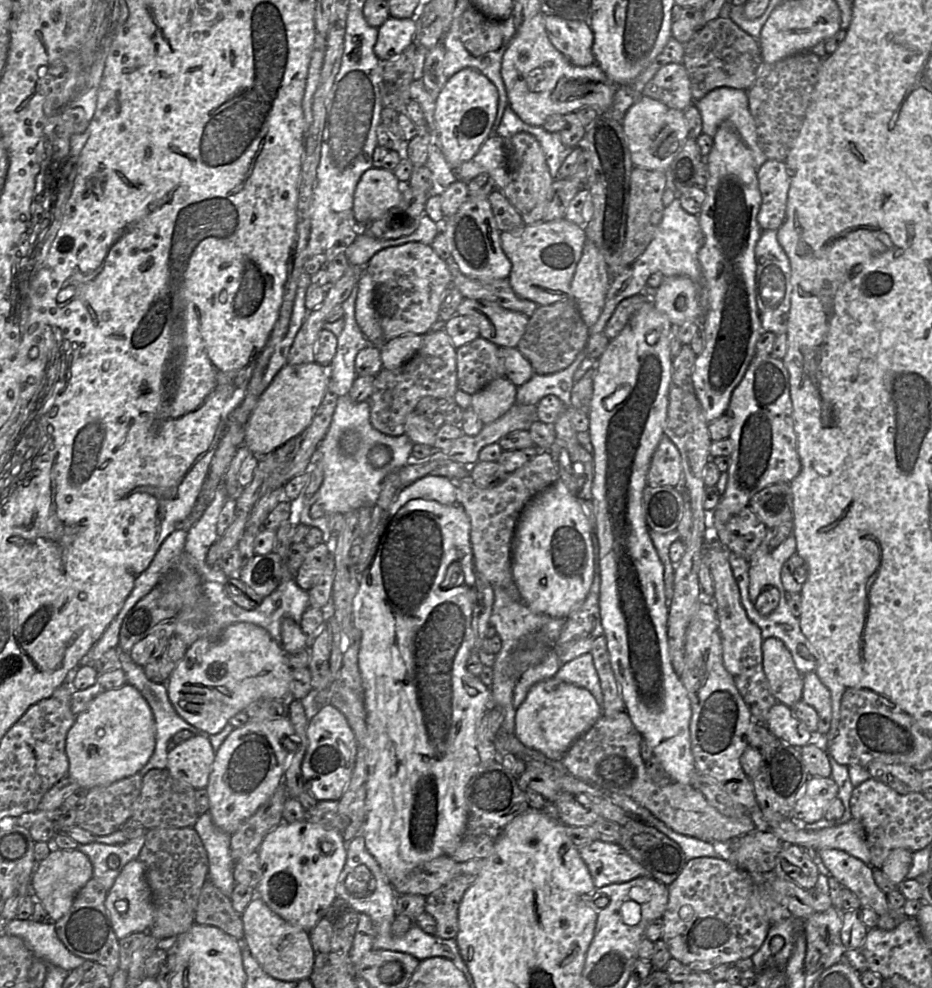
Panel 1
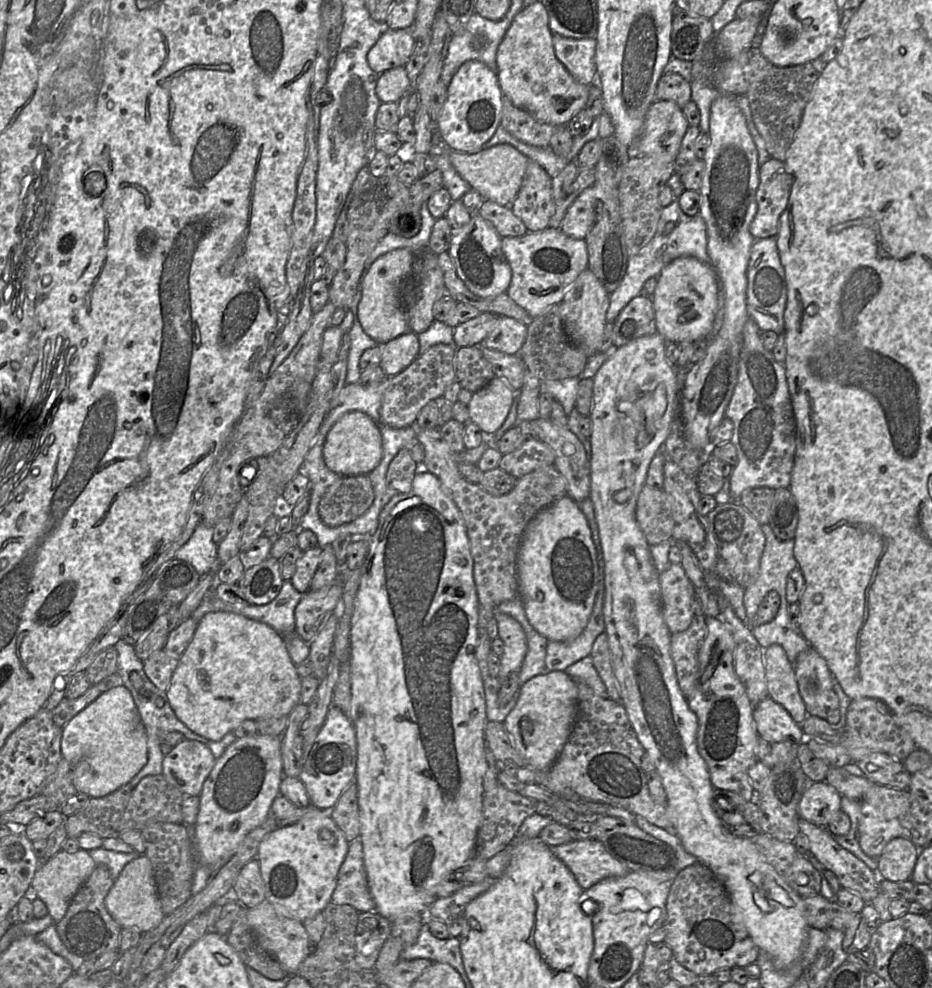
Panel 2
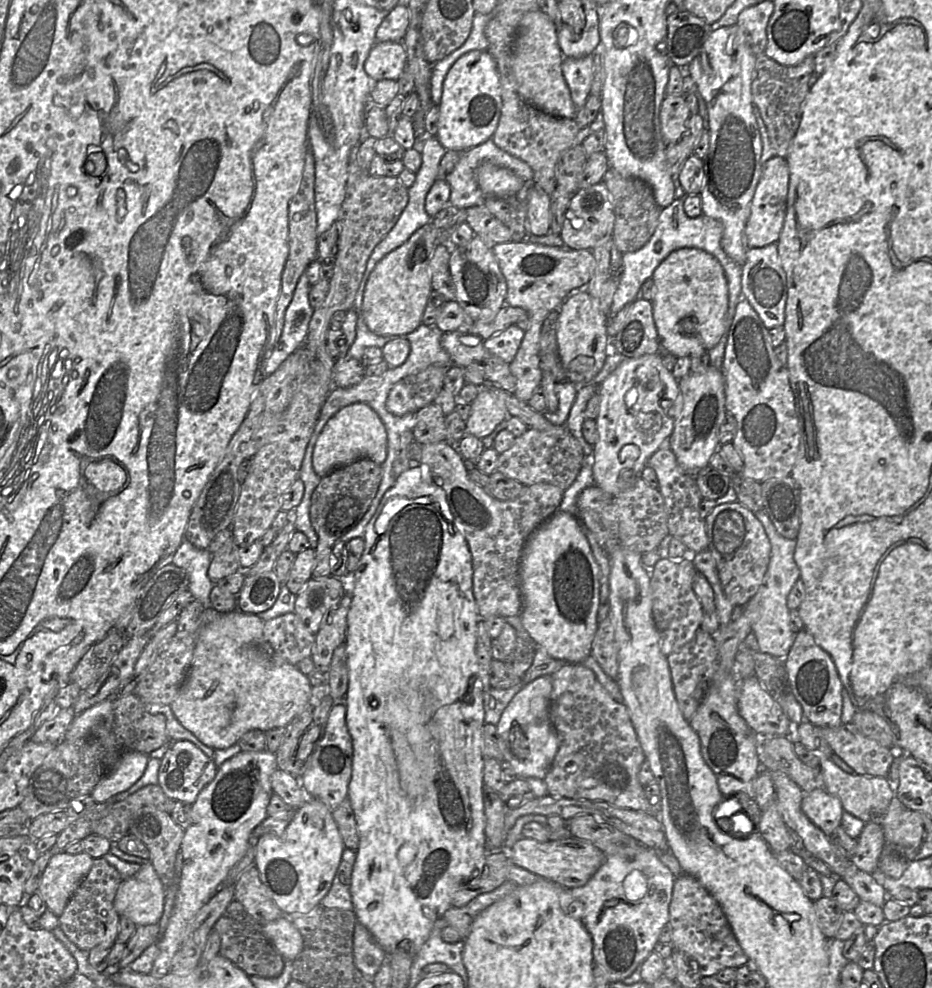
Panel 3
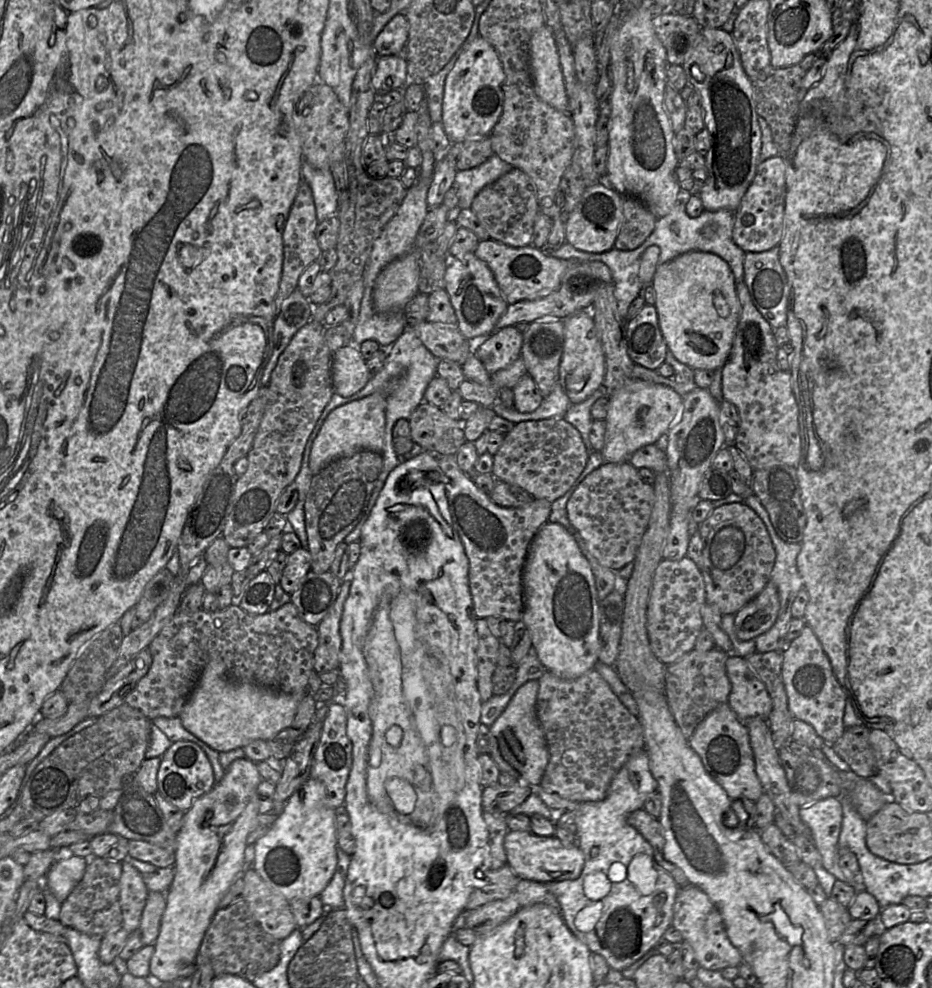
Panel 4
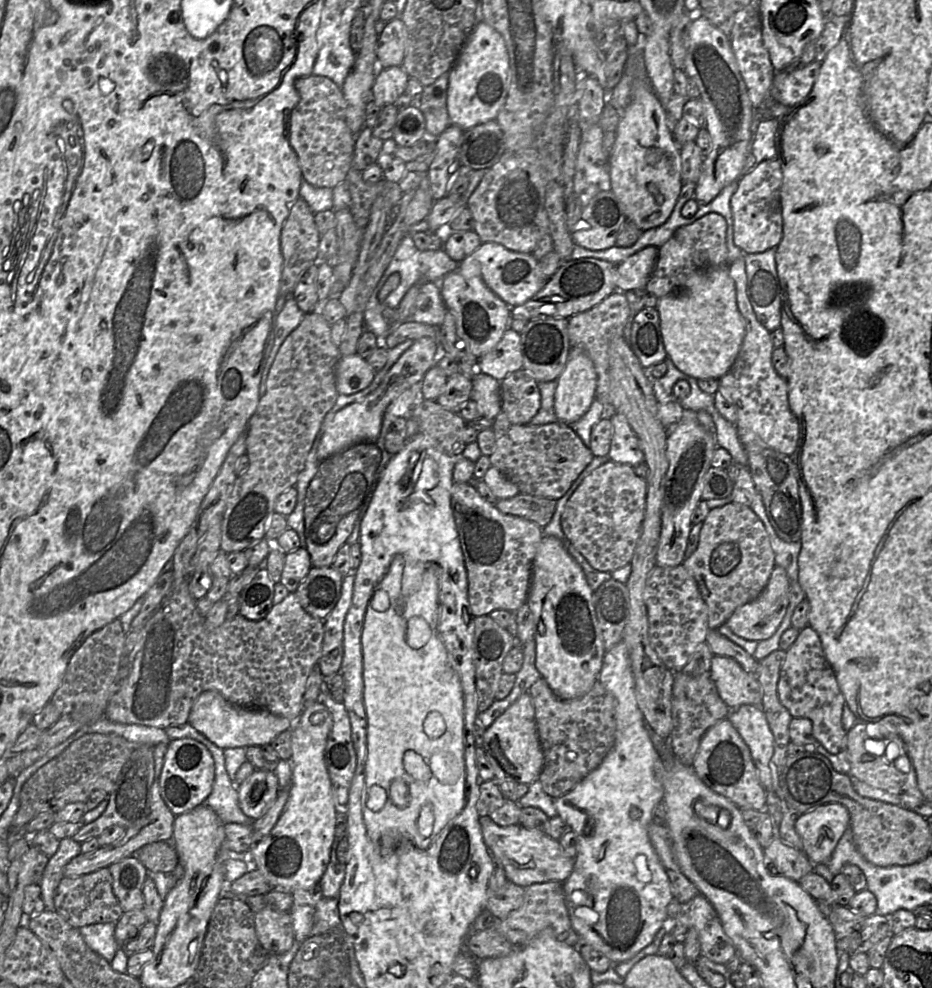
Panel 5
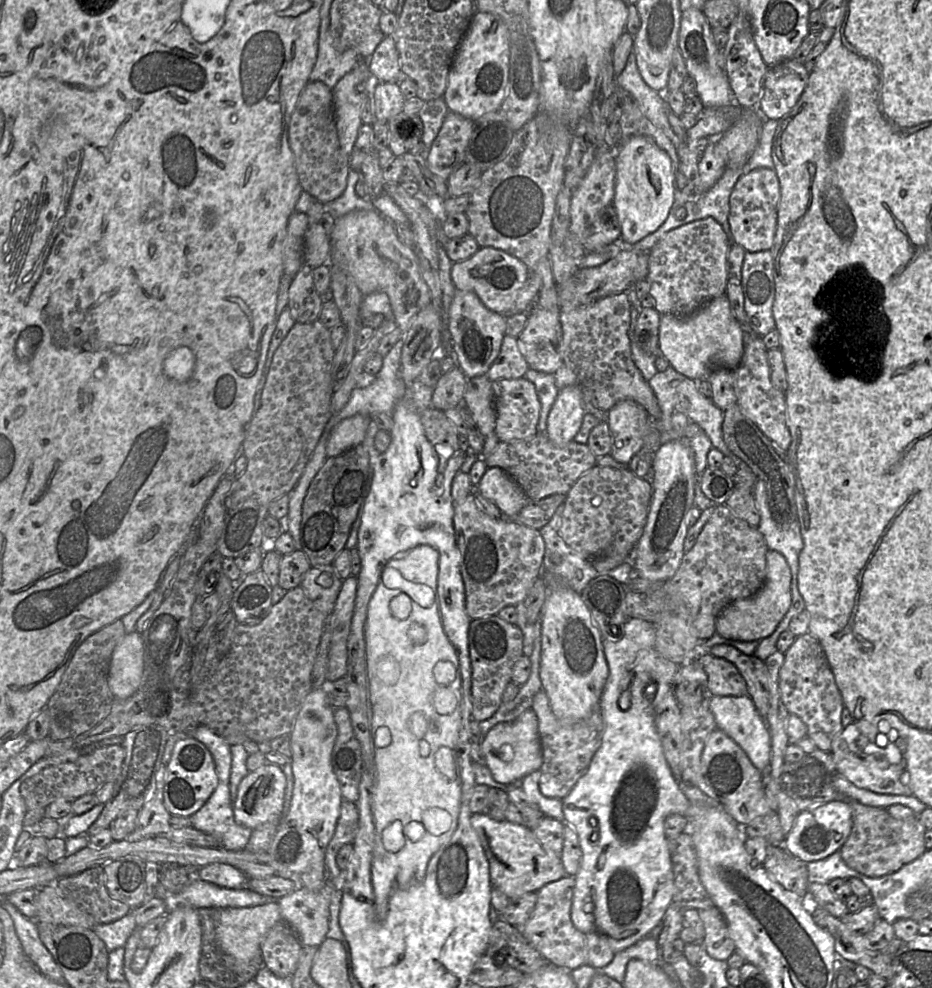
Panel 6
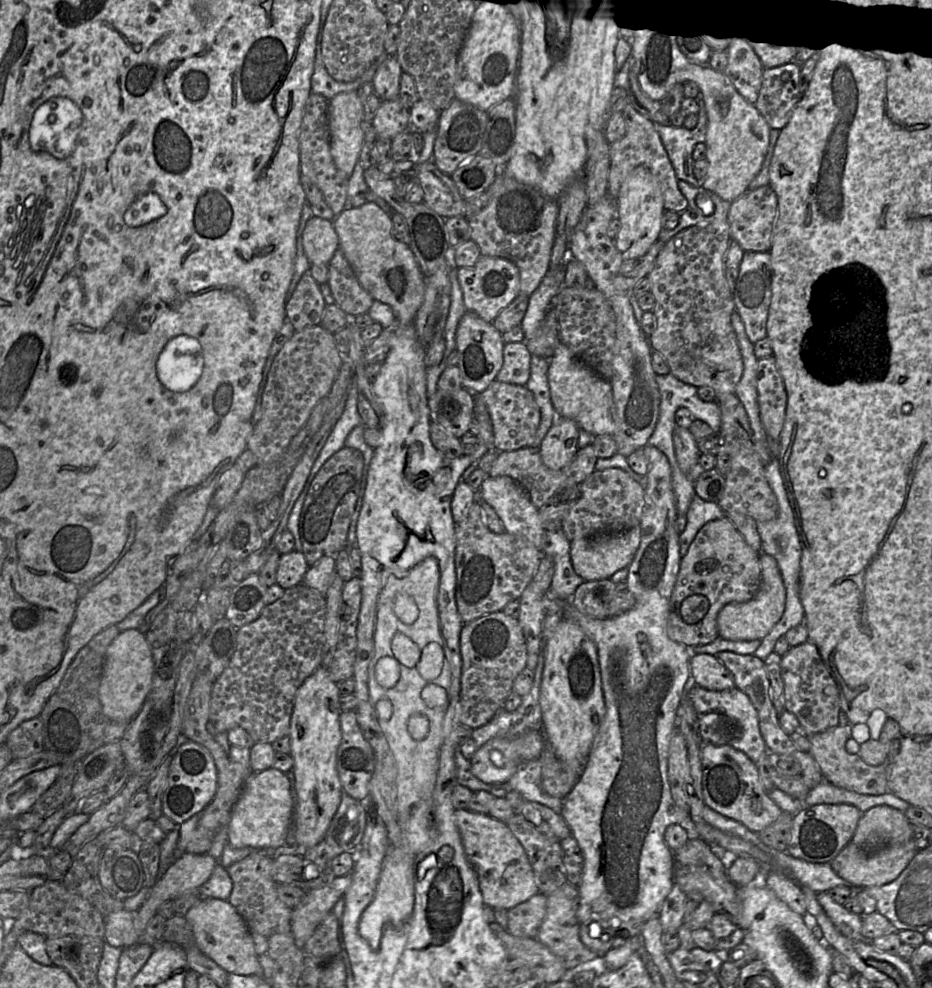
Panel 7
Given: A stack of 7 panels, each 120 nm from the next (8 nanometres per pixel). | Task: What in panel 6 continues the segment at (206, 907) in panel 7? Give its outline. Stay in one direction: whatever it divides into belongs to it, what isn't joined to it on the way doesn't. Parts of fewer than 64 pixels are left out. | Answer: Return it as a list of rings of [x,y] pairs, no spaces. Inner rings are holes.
[[[278,901],[248,908],[223,908],[216,927],[216,940],[225,954],[249,962],[256,968],[266,967],[262,956],[262,942],[268,931],[280,921],[282,915]]]

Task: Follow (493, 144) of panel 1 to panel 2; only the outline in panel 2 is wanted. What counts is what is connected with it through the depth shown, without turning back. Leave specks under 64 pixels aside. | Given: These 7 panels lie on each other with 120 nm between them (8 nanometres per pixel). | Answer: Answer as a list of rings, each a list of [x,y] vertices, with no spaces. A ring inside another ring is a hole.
[[[499,144],[475,154],[448,151],[449,161],[457,173],[478,192],[484,200],[510,207],[516,198],[526,171],[528,158],[514,147]]]

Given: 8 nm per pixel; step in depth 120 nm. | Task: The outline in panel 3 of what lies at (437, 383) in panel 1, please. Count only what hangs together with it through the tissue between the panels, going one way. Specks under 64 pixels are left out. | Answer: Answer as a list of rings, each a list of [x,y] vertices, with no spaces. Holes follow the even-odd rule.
[[[431,365],[425,370],[398,381],[390,390],[386,409],[395,416],[415,413],[434,399],[443,389],[448,368]]]

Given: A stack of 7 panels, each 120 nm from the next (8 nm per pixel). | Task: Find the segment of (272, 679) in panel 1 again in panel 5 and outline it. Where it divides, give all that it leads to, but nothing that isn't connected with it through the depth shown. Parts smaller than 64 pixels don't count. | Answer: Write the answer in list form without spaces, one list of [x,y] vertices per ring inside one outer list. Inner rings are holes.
[[[214,690],[204,691],[199,695],[190,711],[188,723],[223,750],[272,743],[280,733],[294,724],[289,719],[264,709],[236,707]]]

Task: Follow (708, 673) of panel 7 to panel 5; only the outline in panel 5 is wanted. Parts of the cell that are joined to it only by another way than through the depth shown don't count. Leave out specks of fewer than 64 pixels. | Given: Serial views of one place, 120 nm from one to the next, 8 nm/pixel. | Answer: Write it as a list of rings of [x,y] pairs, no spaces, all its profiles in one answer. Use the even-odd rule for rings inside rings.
[[[714,655],[710,675],[730,709],[747,704],[761,706],[762,687],[757,675],[745,671],[735,659]]]

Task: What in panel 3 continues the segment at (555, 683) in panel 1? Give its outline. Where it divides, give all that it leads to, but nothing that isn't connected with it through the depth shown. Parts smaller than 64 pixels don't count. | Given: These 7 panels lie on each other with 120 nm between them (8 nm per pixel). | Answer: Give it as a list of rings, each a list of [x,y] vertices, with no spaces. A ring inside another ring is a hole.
[[[551,675],[536,678],[512,698],[496,725],[502,743],[503,762],[511,765],[519,778],[544,779],[557,754],[559,739],[549,718],[551,692]]]

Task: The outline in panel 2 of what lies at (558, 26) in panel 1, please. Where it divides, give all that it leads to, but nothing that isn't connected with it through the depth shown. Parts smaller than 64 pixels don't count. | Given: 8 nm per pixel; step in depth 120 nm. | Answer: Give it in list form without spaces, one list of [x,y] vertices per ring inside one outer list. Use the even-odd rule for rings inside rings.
[[[553,34],[552,43],[557,59],[576,81],[588,86],[595,82],[597,79],[595,38],[575,39]]]

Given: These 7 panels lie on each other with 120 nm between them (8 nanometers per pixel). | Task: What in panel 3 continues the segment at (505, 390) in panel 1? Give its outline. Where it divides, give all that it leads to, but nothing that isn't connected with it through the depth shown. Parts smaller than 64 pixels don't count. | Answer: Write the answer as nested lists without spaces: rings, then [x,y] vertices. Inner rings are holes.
[[[488,386],[479,387],[479,393],[471,403],[470,416],[465,423],[466,433],[483,439],[508,417],[511,416],[496,390]]]

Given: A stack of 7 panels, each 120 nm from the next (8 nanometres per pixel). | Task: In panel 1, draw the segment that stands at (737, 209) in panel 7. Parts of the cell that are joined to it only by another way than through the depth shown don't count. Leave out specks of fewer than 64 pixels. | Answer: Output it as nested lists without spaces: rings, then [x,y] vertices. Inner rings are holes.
[[[767,159],[757,178],[761,193],[757,222],[762,231],[777,230],[785,220],[791,174],[785,162]]]

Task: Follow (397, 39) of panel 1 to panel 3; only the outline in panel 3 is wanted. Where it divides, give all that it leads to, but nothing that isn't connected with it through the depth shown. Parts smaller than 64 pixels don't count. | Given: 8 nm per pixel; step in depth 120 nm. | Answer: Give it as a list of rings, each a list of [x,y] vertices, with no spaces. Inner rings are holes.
[[[376,42],[364,64],[375,81],[398,80],[407,67],[407,52],[402,42]]]

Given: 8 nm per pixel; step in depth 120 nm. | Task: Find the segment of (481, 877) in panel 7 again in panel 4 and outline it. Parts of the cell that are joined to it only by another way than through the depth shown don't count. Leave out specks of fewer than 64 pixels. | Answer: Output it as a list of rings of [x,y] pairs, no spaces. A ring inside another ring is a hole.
[[[508,831],[504,838],[507,864],[524,880],[539,883],[577,879],[585,864],[584,853],[578,846],[565,846],[557,837],[537,836],[526,831]]]

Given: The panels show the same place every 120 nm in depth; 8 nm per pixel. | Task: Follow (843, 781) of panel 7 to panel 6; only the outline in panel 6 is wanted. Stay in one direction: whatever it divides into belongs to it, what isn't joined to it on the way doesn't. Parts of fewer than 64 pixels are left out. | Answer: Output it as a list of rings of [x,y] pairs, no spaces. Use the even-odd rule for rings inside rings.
[[[852,722],[843,728],[841,733],[833,740],[831,756],[833,758],[835,769],[838,774],[849,780],[858,788],[870,790],[880,794],[892,795],[912,795],[909,786],[909,777],[904,765],[904,745],[897,745],[902,762],[892,764],[889,759],[882,754],[866,754],[864,748],[859,746],[859,737],[861,732],[856,724]]]

